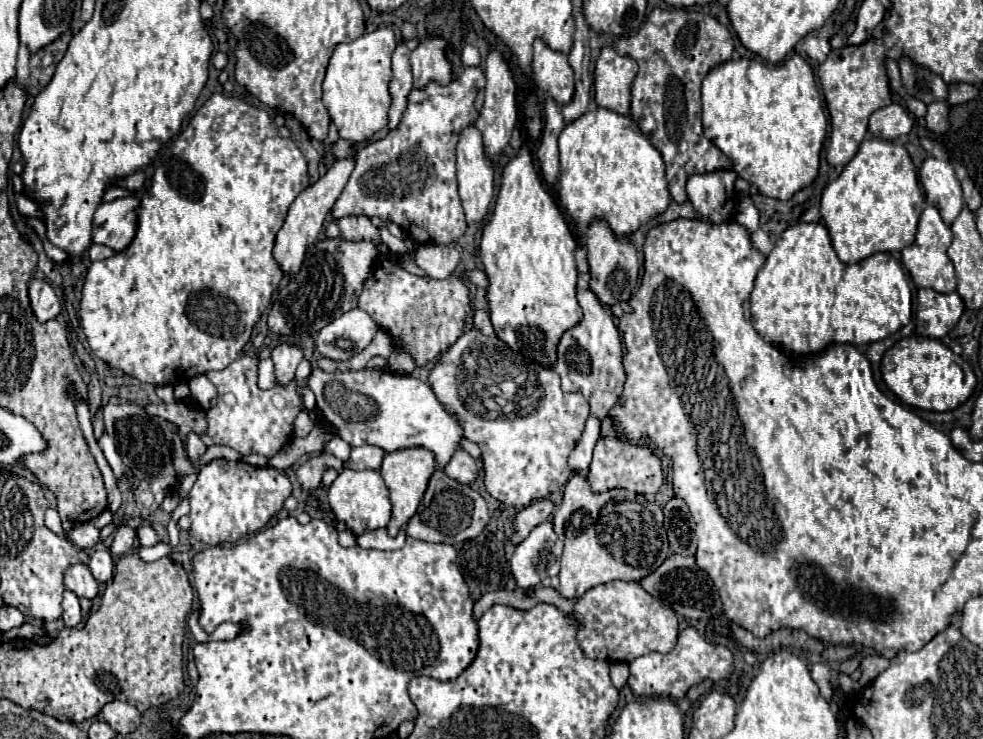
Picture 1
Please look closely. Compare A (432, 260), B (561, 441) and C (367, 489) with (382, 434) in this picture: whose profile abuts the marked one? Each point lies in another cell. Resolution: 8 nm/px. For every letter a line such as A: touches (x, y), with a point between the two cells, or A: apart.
A: apart
B: touches (446, 410)
C: apart

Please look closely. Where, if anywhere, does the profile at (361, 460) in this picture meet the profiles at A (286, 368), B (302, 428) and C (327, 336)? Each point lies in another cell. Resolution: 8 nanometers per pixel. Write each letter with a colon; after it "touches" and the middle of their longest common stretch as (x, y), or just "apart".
A: apart
B: apart
C: apart

